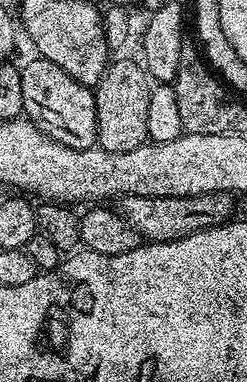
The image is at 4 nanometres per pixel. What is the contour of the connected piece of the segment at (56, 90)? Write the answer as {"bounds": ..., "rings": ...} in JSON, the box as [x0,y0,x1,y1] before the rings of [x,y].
{"bounds":[20,57,98,149],"rings":[[[41,57],[21,64],[20,89],[24,97],[24,115],[48,137],[72,149],[88,149],[98,142],[98,118],[93,90],[76,81],[60,65]]]}

